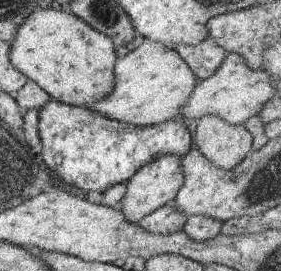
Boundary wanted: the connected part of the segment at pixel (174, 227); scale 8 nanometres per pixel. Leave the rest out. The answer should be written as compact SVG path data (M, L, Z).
M169 203L149 213L143 219L139 219L137 224L149 233L157 233L166 237L168 234L182 231L187 220L187 215L179 213L177 207Z

